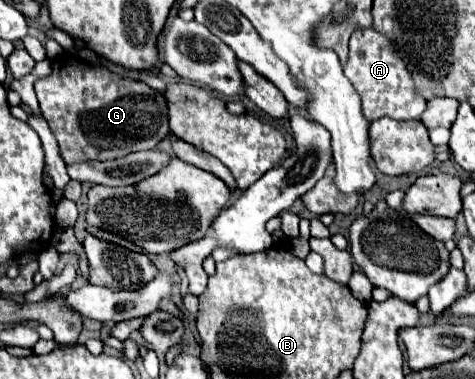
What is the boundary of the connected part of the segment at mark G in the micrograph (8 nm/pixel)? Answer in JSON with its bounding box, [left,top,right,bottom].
[35,55,169,163]

